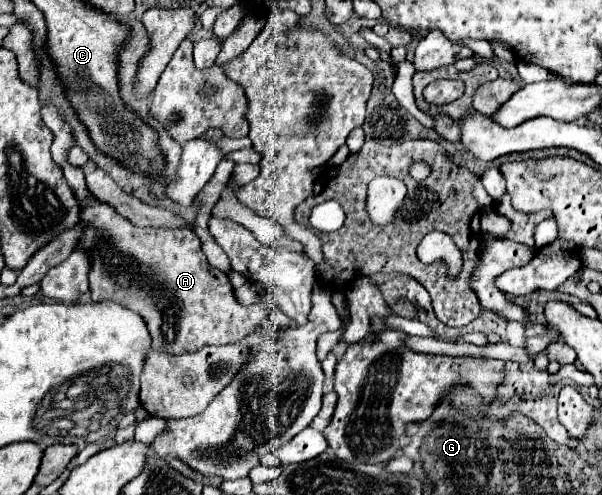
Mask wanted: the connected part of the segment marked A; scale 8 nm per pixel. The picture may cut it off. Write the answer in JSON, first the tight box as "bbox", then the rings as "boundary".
{"bbox":[42,105,270,355],"boundary":[[[54,105],[42,107],[42,121],[54,135],[54,143],[50,147],[52,159],[82,201],[80,219],[88,223],[88,231],[84,231],[80,245],[92,255],[92,301],[114,301],[138,313],[150,331],[152,347],[174,355],[198,351],[206,345],[238,343],[256,327],[270,325],[266,303],[260,301],[250,307],[242,307],[228,275],[208,265],[208,259],[200,249],[200,239],[190,229],[174,233],[140,229],[106,203],[94,199],[92,193],[86,191],[82,169],[68,163],[68,151],[76,145],[72,127],[62,119]]]}

